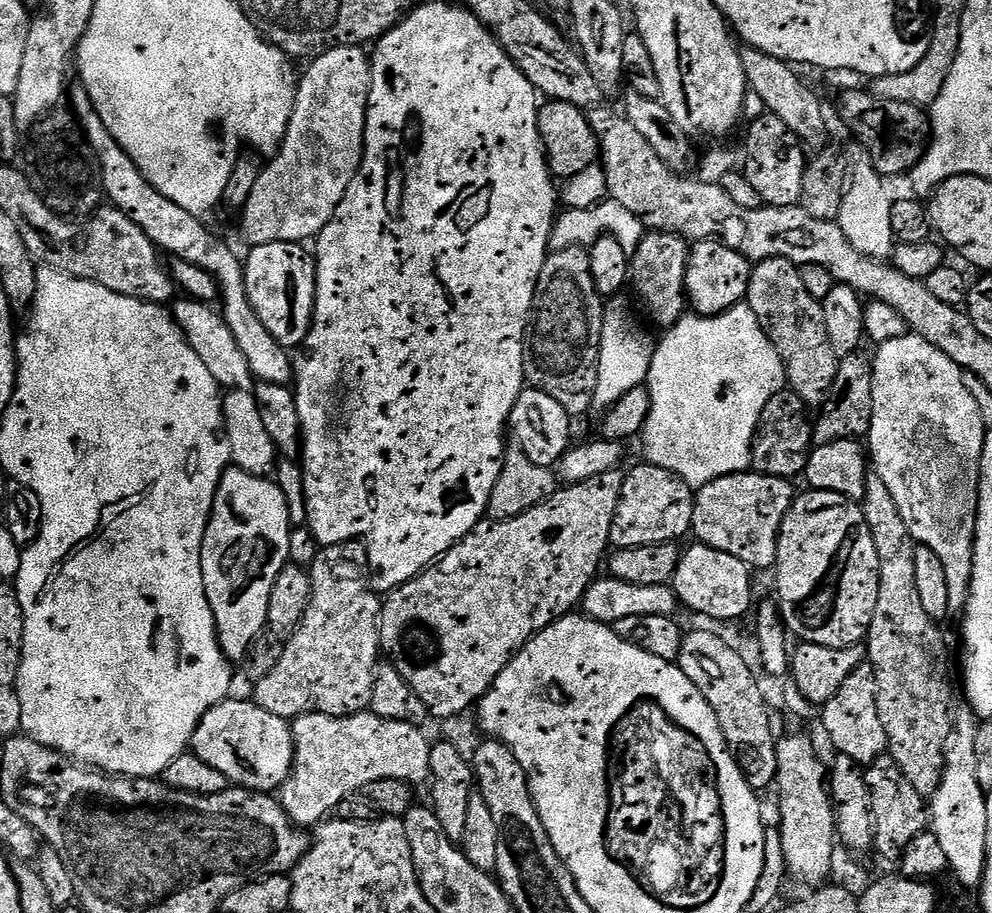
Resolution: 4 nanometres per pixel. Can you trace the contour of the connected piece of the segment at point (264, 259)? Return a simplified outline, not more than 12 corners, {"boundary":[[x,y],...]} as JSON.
{"boundary":[[303,243],[253,245],[247,298],[279,346],[312,328],[315,255]]}

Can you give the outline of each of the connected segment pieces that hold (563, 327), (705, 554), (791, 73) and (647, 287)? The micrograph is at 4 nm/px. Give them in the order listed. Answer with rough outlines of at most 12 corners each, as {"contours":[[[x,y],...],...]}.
{"contours":[[[583,247],[544,260],[525,381],[592,408],[606,300]],[[699,542],[670,581],[687,611],[749,615],[753,573]],[[745,47],[751,95],[801,144],[823,149],[828,120],[799,71]],[[649,231],[630,256],[644,312],[672,328],[686,312],[689,241]]]}

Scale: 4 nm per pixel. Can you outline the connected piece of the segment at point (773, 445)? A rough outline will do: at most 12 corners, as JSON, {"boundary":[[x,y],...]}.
{"boundary":[[791,389],[770,398],[752,442],[753,471],[803,473],[813,429]]}

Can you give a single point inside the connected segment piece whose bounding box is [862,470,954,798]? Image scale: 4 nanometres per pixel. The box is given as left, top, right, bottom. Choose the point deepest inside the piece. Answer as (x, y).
(906, 651)

